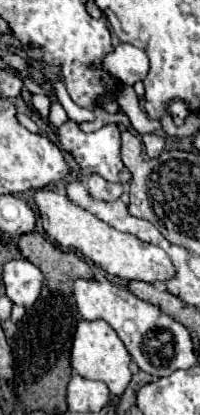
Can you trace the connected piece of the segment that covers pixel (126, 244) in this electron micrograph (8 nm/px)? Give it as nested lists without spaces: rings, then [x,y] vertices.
[[[41,189],[35,193],[35,203],[39,207],[39,215],[41,215],[43,227],[49,237],[53,237],[63,247],[83,253],[83,257],[87,257],[93,263],[97,263],[99,267],[103,267],[109,275],[117,275],[125,281],[135,279],[135,281],[145,281],[145,283],[169,281],[177,275],[169,255],[161,247],[145,243],[131,233],[117,231],[115,227],[97,219],[93,213],[75,205],[67,195]]]

